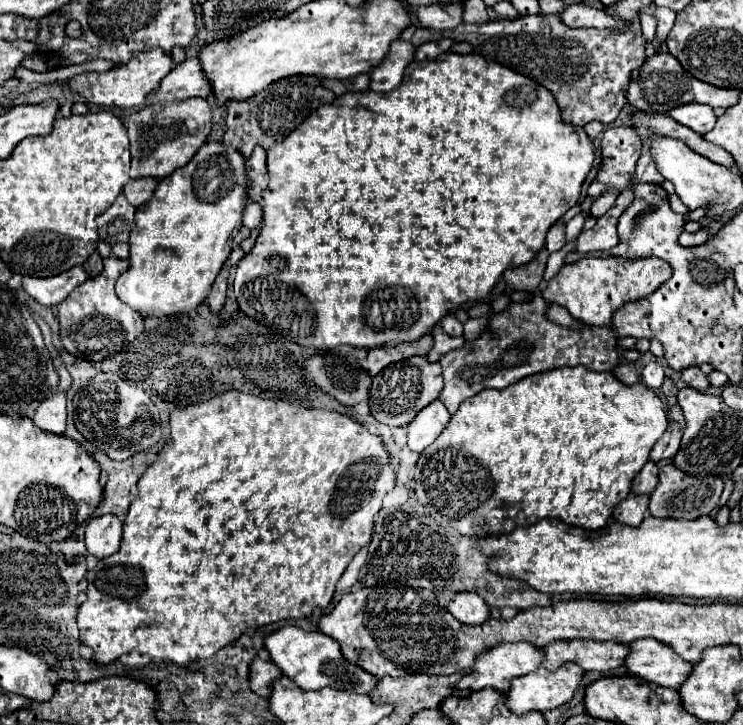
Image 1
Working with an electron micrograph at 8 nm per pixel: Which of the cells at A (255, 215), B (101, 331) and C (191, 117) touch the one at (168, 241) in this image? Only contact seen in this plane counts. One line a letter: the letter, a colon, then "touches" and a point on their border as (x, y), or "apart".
A: touches (243, 211)
B: touches (121, 299)
C: touches (186, 162)

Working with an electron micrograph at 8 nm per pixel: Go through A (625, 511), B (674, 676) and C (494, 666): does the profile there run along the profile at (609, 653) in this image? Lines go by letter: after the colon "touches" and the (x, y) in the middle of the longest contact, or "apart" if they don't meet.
A: apart
B: touches (627, 655)
C: touches (544, 656)

